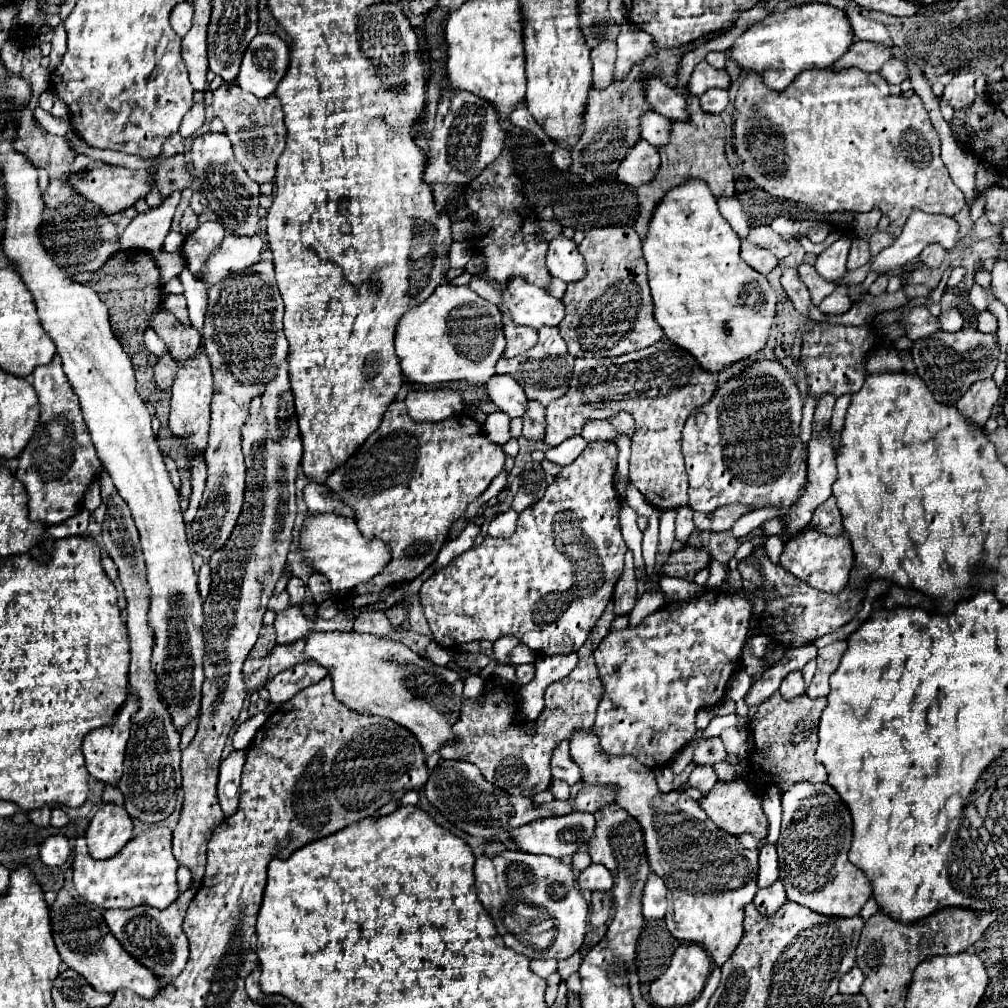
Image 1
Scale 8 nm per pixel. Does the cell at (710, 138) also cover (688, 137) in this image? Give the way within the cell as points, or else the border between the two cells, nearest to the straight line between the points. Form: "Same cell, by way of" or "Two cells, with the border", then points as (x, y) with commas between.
Same cell, by way of (699, 135)

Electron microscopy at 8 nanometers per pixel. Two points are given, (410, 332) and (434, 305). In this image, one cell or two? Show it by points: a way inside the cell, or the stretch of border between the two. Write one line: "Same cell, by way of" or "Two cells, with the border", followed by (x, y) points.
Same cell, by way of (418, 316)

